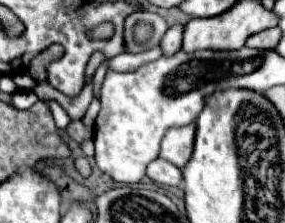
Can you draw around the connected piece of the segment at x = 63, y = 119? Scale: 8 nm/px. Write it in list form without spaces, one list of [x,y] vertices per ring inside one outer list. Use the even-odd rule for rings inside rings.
[[[47,101],[47,105],[49,105],[51,111],[53,111],[53,117],[55,117],[57,127],[59,127],[59,129],[67,129],[67,125],[71,123],[71,119],[69,119],[69,115],[63,111],[63,107],[61,107],[59,103],[55,103],[55,101]]]

